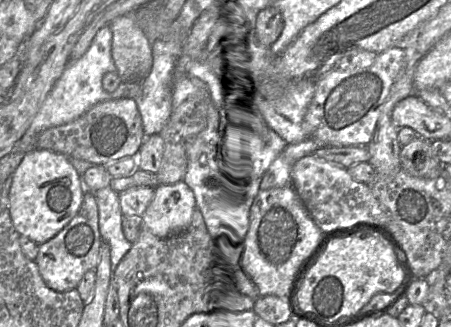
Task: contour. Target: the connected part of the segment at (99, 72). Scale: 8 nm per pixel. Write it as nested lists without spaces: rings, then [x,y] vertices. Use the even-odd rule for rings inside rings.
[[[106,26],[96,34],[88,50],[79,60],[68,62],[30,127],[19,140],[20,148],[27,153],[34,149],[35,141],[42,131],[69,123],[95,104],[110,100],[111,93],[106,92],[102,86],[103,77],[110,72],[116,72],[116,66],[112,58],[112,31]]]

